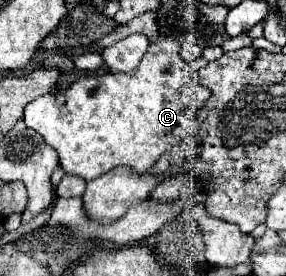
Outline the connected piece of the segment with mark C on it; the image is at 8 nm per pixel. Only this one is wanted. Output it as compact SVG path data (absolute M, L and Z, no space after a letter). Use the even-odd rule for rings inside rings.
M164 37L158 43L150 43L136 71L86 75L76 79L64 91L54 91L30 101L24 109L24 123L30 129L38 131L44 141L58 151L60 165L66 173L92 181L118 165L128 165L136 173L148 171L162 153L175 145L178 145L178 153L196 149L196 129L200 129L198 111L200 107L204 107L210 95L212 93L200 85L198 73L190 69L190 65L182 59L180 43L174 37Z

